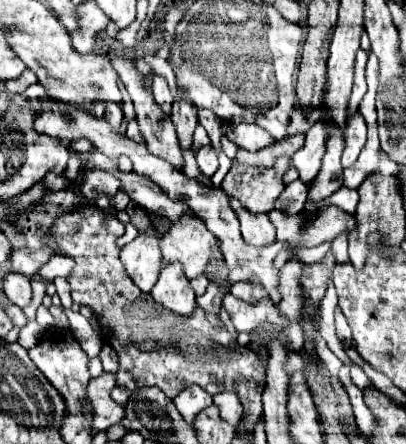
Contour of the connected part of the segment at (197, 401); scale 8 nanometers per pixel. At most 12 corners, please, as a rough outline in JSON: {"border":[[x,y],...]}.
{"border":[[197,384],[173,398],[187,424],[213,404],[211,394]]}

